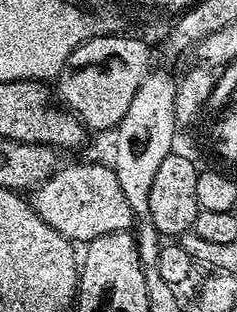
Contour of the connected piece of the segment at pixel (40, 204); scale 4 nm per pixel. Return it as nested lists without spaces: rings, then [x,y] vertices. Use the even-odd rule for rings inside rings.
[[[77,163],[60,166],[50,177],[30,192],[31,208],[57,233],[74,243],[86,245],[105,233],[130,230],[135,223],[132,207],[118,184],[112,166]]]

